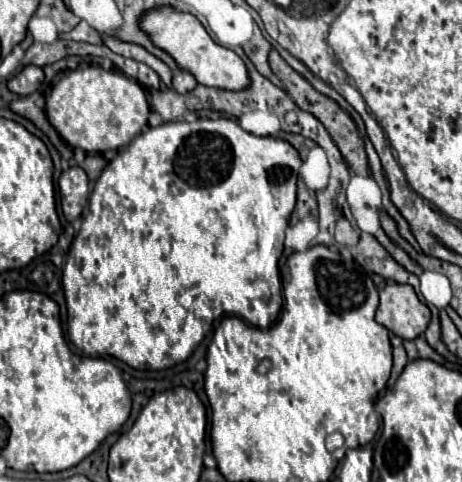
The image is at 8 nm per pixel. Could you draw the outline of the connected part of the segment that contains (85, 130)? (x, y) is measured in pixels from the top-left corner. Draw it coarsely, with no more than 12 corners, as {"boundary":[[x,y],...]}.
{"boundary":[[86,65],[46,98],[72,148],[124,148],[148,124],[142,86]]}

